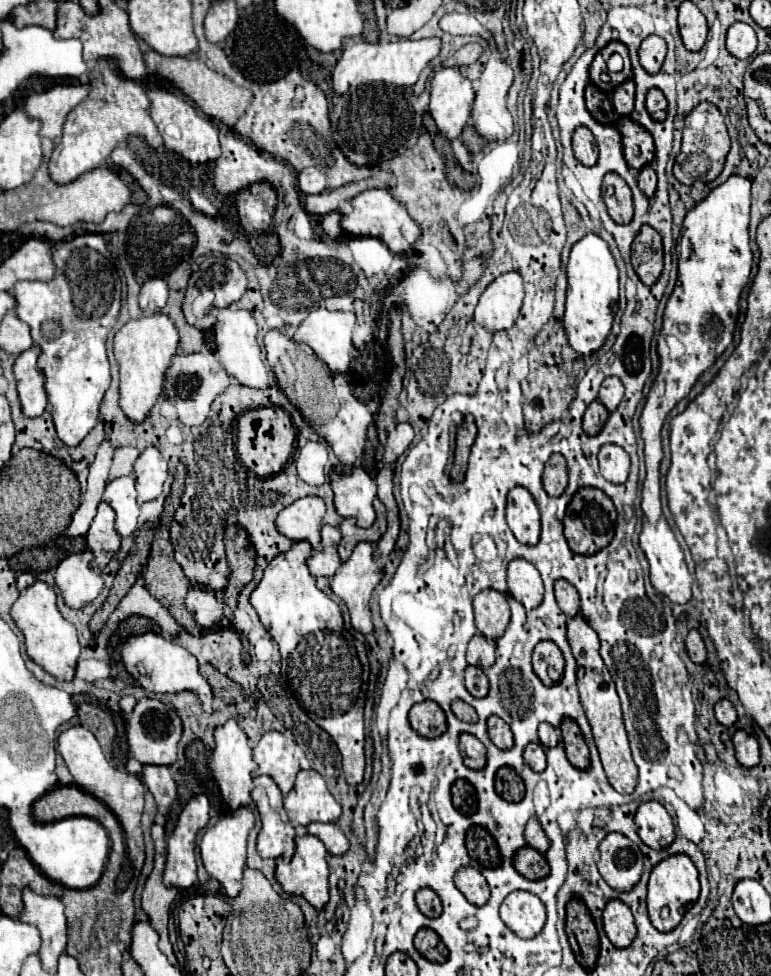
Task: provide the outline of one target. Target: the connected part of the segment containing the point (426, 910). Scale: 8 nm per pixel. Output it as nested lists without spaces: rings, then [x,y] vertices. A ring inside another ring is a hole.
[[[420,889],[416,893],[416,903],[418,903],[418,909],[426,917],[440,917],[440,913],[442,913],[442,903],[432,889]]]

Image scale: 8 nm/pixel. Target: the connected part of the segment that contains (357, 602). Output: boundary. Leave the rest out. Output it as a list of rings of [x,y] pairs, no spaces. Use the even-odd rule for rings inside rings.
[[[360,543],[356,545],[352,557],[348,561],[344,561],[344,565],[338,569],[338,573],[330,579],[330,587],[332,591],[344,599],[344,603],[348,605],[350,611],[350,619],[352,619],[352,627],[364,635],[372,633],[372,613],[370,613],[370,597],[372,591],[376,589],[376,585],[382,581],[384,573],[378,569],[376,561],[374,561],[374,545],[372,543]]]

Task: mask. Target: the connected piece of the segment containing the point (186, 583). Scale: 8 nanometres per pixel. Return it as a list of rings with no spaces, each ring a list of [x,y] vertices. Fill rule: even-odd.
[[[174,473],[172,493],[170,493],[170,497],[168,497],[166,503],[164,503],[164,513],[162,513],[162,517],[160,517],[160,527],[156,529],[156,537],[154,537],[154,541],[152,541],[152,553],[150,553],[150,557],[148,557],[146,567],[142,569],[142,577],[144,577],[146,589],[160,601],[160,605],[164,605],[164,607],[172,613],[172,617],[174,617],[184,629],[188,629],[188,633],[192,633],[192,635],[202,635],[204,629],[200,629],[200,625],[194,621],[194,617],[188,613],[188,609],[186,609],[186,605],[184,605],[186,593],[188,593],[188,589],[190,589],[190,579],[186,577],[186,573],[182,571],[182,567],[180,567],[178,561],[174,559],[174,547],[172,547],[172,543],[170,543],[170,533],[168,533],[170,523],[172,523],[172,517],[174,517],[174,511],[176,511],[176,507],[180,505],[180,495],[184,493],[184,481],[186,481],[186,475],[184,475],[184,477],[176,477],[176,473]]]

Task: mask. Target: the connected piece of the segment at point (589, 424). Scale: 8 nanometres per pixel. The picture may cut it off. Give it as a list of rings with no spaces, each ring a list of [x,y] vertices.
[[[600,401],[590,403],[590,407],[586,409],[584,419],[582,419],[582,423],[584,423],[584,431],[586,431],[588,435],[598,435],[598,433],[602,431],[602,427],[604,427],[608,415],[610,415],[608,409],[604,409],[604,405],[602,405]]]

